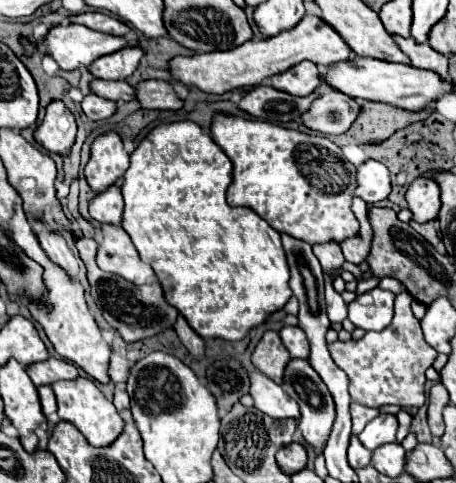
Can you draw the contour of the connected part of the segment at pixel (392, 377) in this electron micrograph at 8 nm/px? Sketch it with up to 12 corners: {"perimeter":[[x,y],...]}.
{"perimeter":[[411,294],[361,340],[329,344],[355,402],[425,404],[423,342]]}

